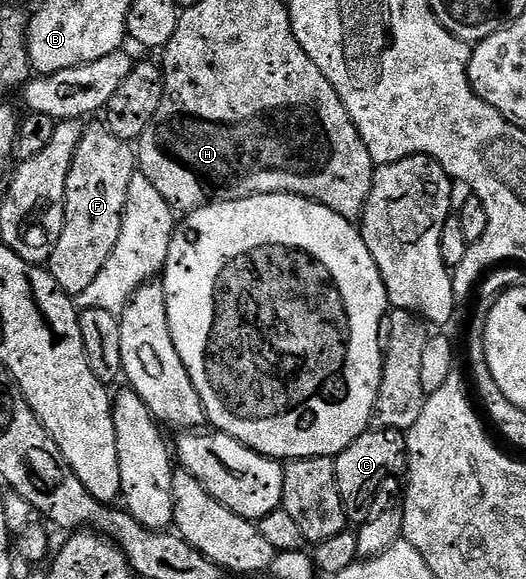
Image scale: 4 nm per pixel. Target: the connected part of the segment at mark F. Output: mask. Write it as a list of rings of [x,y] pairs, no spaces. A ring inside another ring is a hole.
[[[102,122],[84,130],[65,185],[61,237],[49,260],[51,276],[66,295],[85,293],[105,261],[109,261],[109,253],[113,253],[117,237],[121,237],[129,181],[133,181],[135,174],[137,151],[128,140],[117,138]]]

